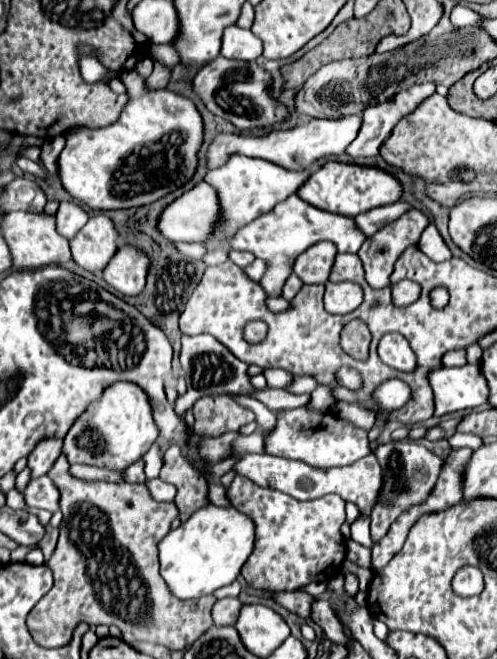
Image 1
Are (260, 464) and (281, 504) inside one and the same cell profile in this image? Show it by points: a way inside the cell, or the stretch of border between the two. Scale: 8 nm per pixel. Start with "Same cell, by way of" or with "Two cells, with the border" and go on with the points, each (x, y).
Two cells, with the border (237, 474), (257, 483), (260, 487), (281, 491), (300, 501), (316, 500), (324, 497), (324, 495), (336, 494), (346, 502)

